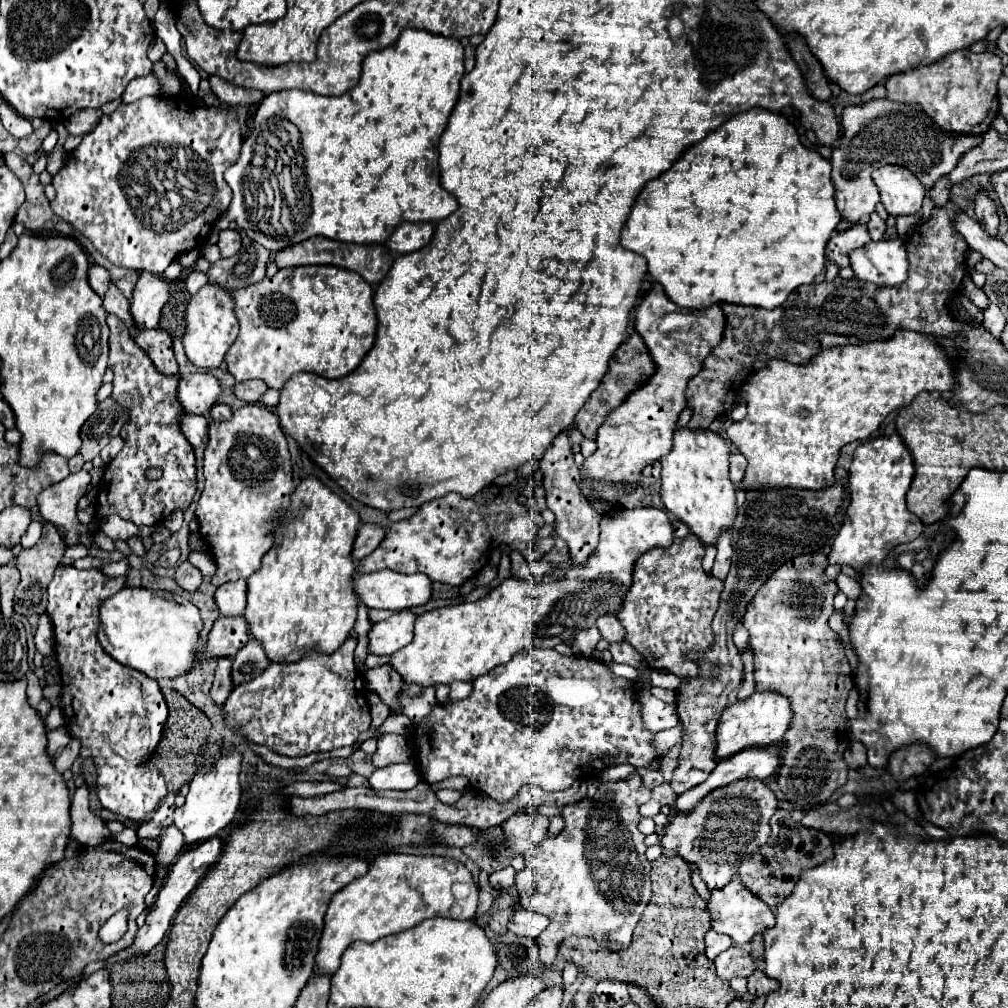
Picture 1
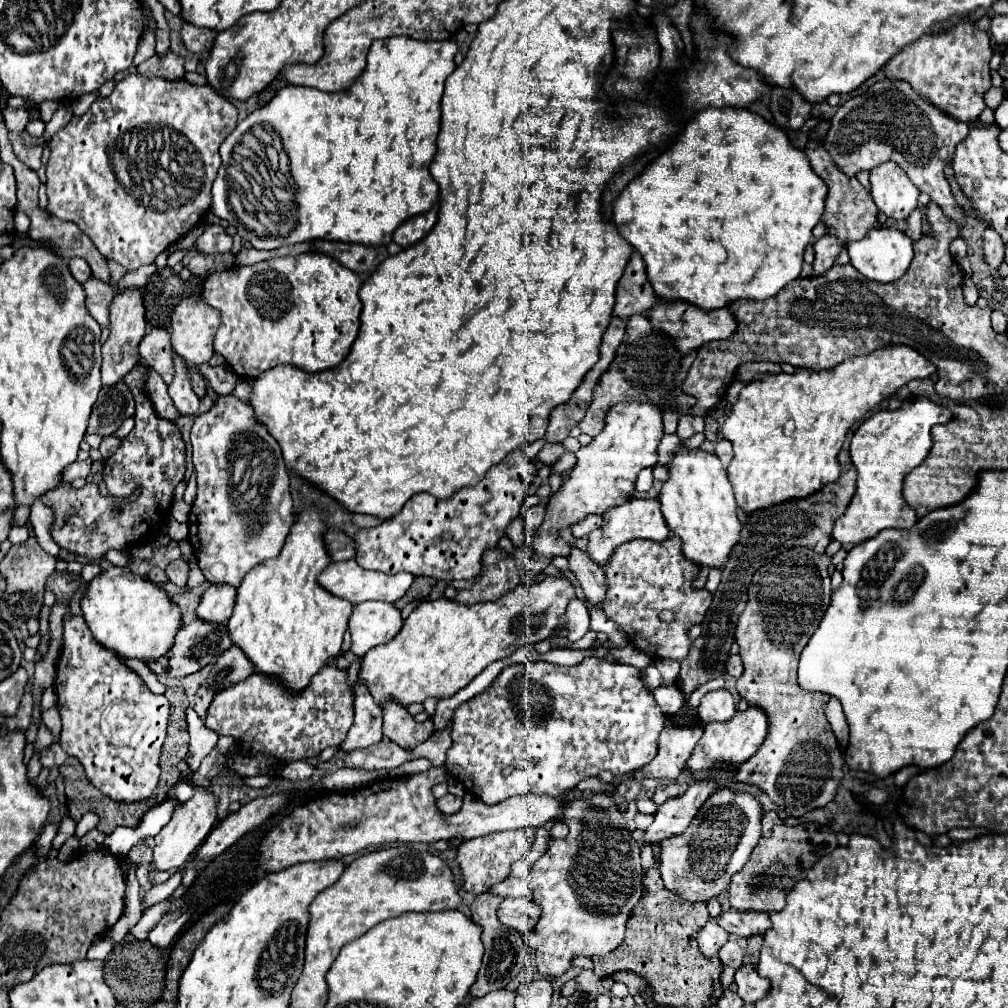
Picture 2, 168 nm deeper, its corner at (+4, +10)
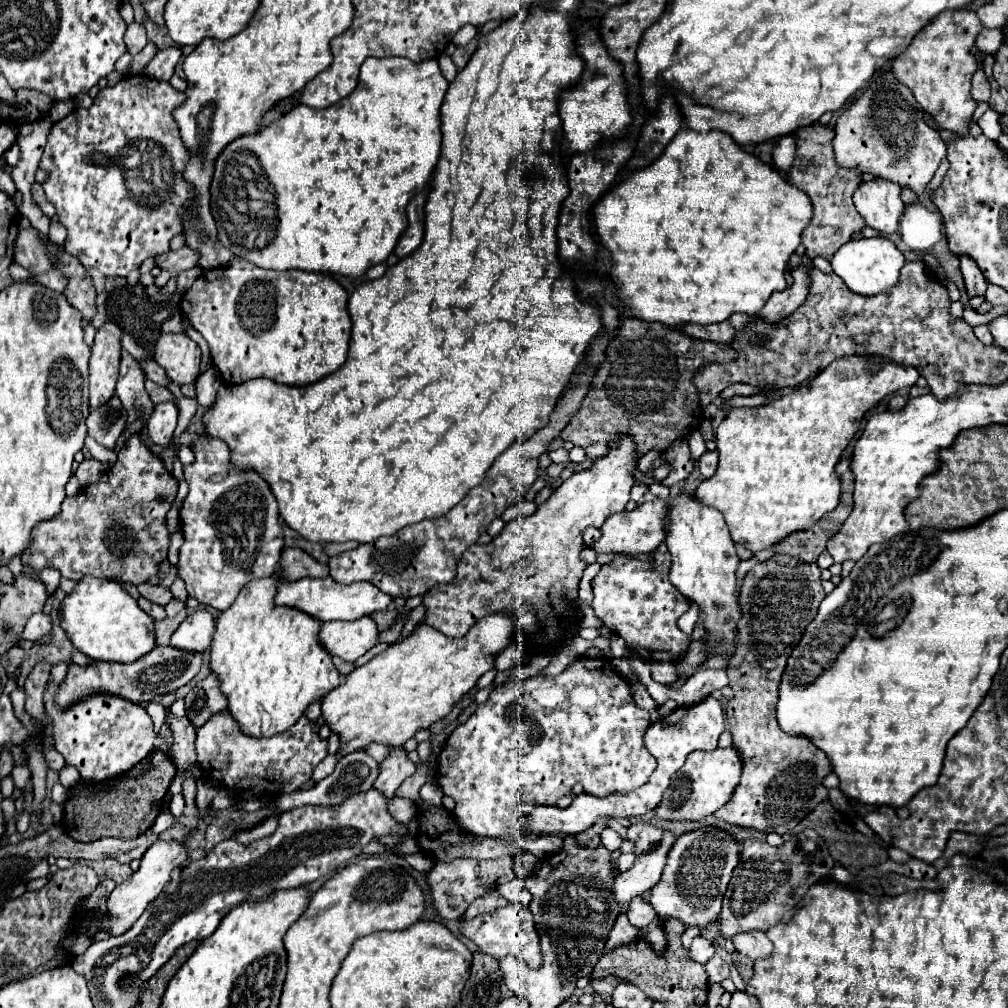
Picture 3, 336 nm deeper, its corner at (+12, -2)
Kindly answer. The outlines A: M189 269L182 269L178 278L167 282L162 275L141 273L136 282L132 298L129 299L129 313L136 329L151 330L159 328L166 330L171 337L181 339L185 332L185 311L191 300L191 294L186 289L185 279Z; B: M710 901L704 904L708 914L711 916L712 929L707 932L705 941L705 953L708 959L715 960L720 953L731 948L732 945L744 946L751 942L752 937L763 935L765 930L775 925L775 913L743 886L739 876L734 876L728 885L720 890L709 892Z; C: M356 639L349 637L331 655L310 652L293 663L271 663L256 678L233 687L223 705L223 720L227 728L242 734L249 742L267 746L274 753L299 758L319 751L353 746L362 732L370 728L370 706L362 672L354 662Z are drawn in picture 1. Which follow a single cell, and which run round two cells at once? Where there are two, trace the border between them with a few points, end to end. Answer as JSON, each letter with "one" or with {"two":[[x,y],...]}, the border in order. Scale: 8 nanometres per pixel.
{"A":{"two":[[170,282],[168,287],[169,298],[163,304],[159,313],[157,323],[159,326]]},"B":{"two":[[711,929],[719,933],[725,933],[733,944]]},"C":"one"}

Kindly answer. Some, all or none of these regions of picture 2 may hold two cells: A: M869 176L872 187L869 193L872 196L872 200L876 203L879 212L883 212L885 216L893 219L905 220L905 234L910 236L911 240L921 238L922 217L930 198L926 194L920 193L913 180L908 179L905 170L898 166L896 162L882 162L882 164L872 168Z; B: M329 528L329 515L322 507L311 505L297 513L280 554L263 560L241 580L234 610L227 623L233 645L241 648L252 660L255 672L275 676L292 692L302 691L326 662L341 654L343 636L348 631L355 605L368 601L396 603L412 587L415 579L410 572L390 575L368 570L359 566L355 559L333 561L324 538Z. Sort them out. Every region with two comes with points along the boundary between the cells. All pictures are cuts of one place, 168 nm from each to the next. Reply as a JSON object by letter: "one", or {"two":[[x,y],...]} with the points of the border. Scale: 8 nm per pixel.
{"A":{"two":[[920,193],[915,208],[905,219]]},"B":{"two":[[332,560],[317,576],[317,581],[329,591],[355,604]]}}

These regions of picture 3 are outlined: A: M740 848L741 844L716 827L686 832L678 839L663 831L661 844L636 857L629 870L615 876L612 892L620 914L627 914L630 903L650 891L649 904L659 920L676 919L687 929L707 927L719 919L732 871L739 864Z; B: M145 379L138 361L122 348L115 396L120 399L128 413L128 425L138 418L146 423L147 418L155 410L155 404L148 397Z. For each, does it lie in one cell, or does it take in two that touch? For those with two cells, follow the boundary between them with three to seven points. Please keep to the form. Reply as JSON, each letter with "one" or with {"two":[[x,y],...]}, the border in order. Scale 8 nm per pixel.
{"A":{"two":[[677,839],[668,849],[661,875],[650,891]]},"B":"one"}

